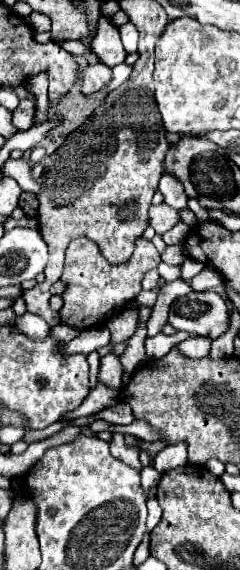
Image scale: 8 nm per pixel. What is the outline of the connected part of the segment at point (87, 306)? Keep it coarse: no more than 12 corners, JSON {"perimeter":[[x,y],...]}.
{"perimeter":[[150,240],[112,266],[96,242],[66,248],[60,322],[102,324],[124,308],[160,264]]}

